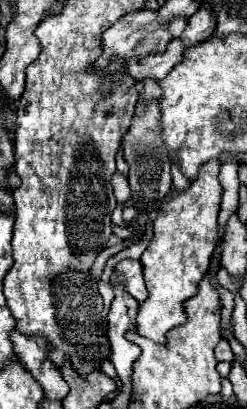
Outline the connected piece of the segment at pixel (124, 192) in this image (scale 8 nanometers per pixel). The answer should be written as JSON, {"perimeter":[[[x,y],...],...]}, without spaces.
{"perimeter":[[[120,171],[114,173],[114,177],[112,177],[112,189],[114,189],[114,195],[116,195],[118,203],[130,199],[130,187],[128,187],[128,179],[126,179],[124,173],[120,173]]]}

